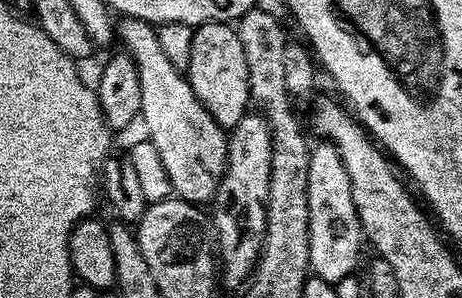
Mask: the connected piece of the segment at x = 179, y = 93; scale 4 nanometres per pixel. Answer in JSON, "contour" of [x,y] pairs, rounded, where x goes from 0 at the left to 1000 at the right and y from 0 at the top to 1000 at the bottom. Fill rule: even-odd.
{"contour":[[[275,54],[251,84],[249,121],[258,148],[262,134],[260,158],[277,174],[301,235],[301,302],[310,302],[301,403],[307,419],[314,413],[314,443],[323,453],[333,503],[340,507],[340,537],[348,547],[368,624],[383,641],[377,648],[390,668],[429,691],[442,688],[442,671],[444,681],[459,674],[491,544],[496,473],[489,433],[481,430],[474,409],[465,409],[465,396],[444,366],[439,342],[431,342],[422,302],[409,285],[407,252],[396,248],[394,232],[381,228],[361,195],[361,178],[344,154],[344,128],[333,84],[320,81],[314,67]]]}

